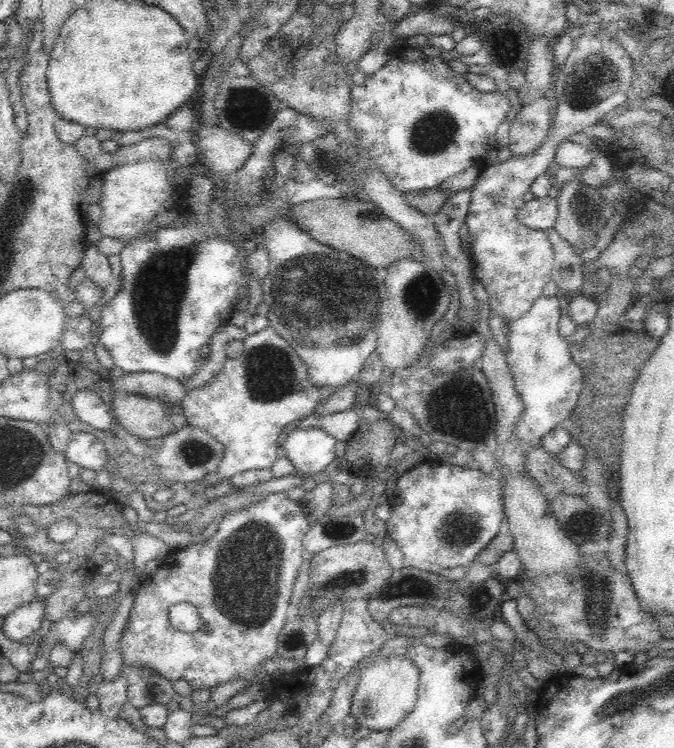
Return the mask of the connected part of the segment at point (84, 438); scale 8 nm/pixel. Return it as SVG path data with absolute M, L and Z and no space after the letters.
M84 431L72 433L63 453L68 462L92 469L96 473L104 471L105 464L109 459L109 453L99 437Z

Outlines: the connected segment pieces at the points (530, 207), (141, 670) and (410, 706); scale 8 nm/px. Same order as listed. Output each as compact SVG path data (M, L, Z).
M548 196L534 197L525 202L518 212L518 221L534 230L548 231L554 227L557 218L557 201Z
M132 667L127 676L127 705L140 709L147 704L166 704L171 700L176 701L180 695L172 689L170 681L148 667Z
M392 654L390 658L374 658L359 674L350 715L371 732L392 731L415 708L419 676L420 670L406 656Z

